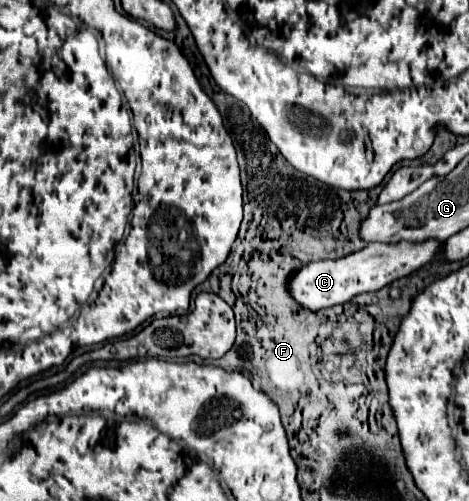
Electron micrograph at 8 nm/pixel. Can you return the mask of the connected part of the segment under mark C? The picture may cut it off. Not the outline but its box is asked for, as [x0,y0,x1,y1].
[290,238,444,310]

